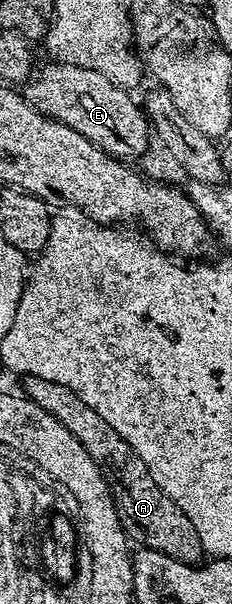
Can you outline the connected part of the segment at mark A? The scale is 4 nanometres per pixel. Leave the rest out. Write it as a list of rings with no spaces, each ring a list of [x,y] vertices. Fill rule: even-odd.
[[[23,376],[21,381],[21,392],[25,397],[36,403],[36,407],[44,407],[44,411],[48,411],[52,419],[60,419],[60,423],[64,423],[64,427],[68,427],[68,431],[72,431],[72,435],[80,439],[80,447],[84,447],[84,451],[88,451],[88,455],[92,455],[92,459],[102,466],[102,471],[106,474],[106,482],[110,485],[116,515],[127,538],[134,543],[139,541],[137,544],[143,549],[158,551],[176,561],[182,561],[185,565],[199,564],[203,560],[204,550],[192,523],[188,523],[184,511],[180,511],[180,507],[176,507],[176,503],[172,503],[172,499],[168,499],[168,495],[164,495],[160,487],[156,487],[156,479],[152,479],[150,467],[144,463],[144,459],[140,459],[140,455],[136,455],[136,451],[132,451],[132,447],[128,447],[128,443],[124,443],[124,439],[120,439],[120,435],[116,435],[116,431],[112,431],[112,427],[104,423],[104,419],[96,415],[96,411],[88,407],[84,399],[80,399],[80,395],[68,391],[68,387],[60,387],[60,383],[42,381],[38,377]]]

